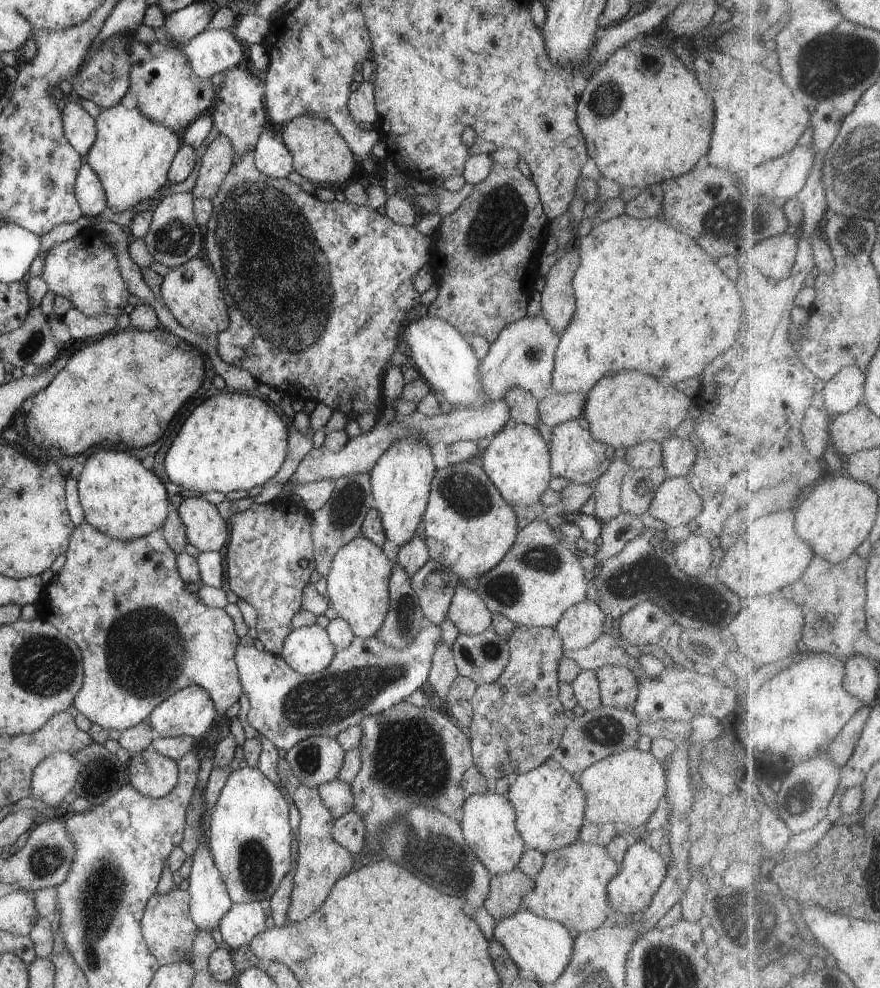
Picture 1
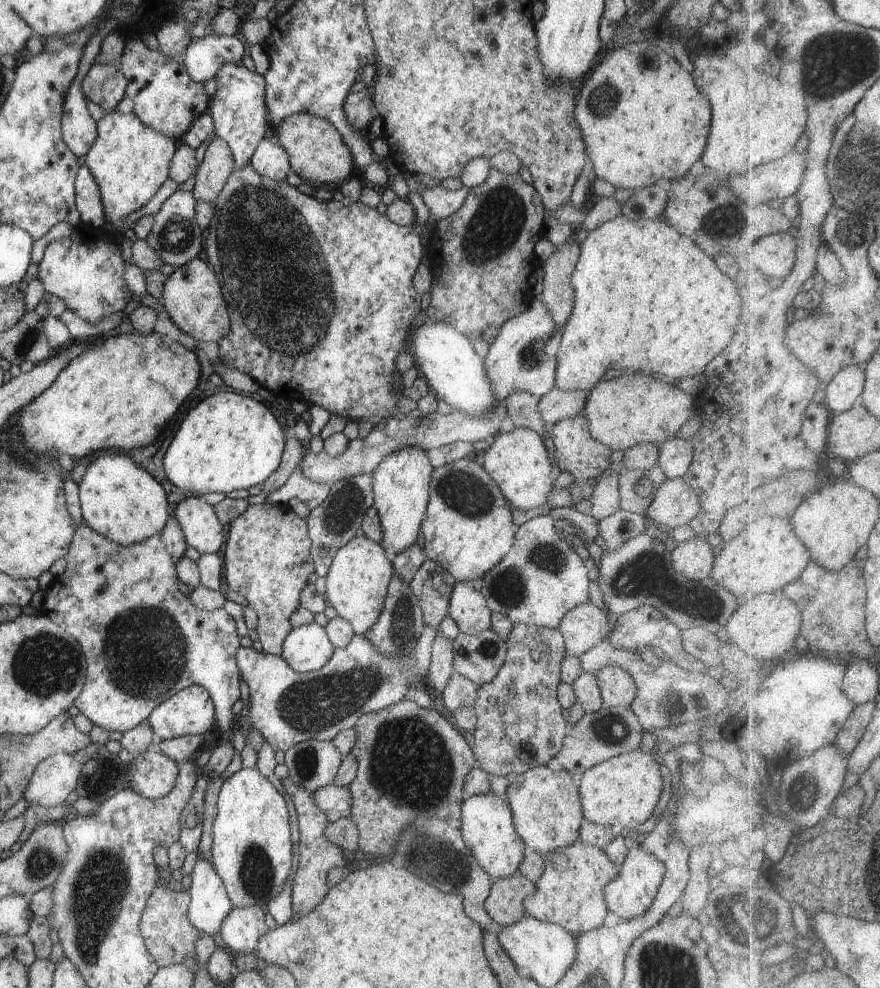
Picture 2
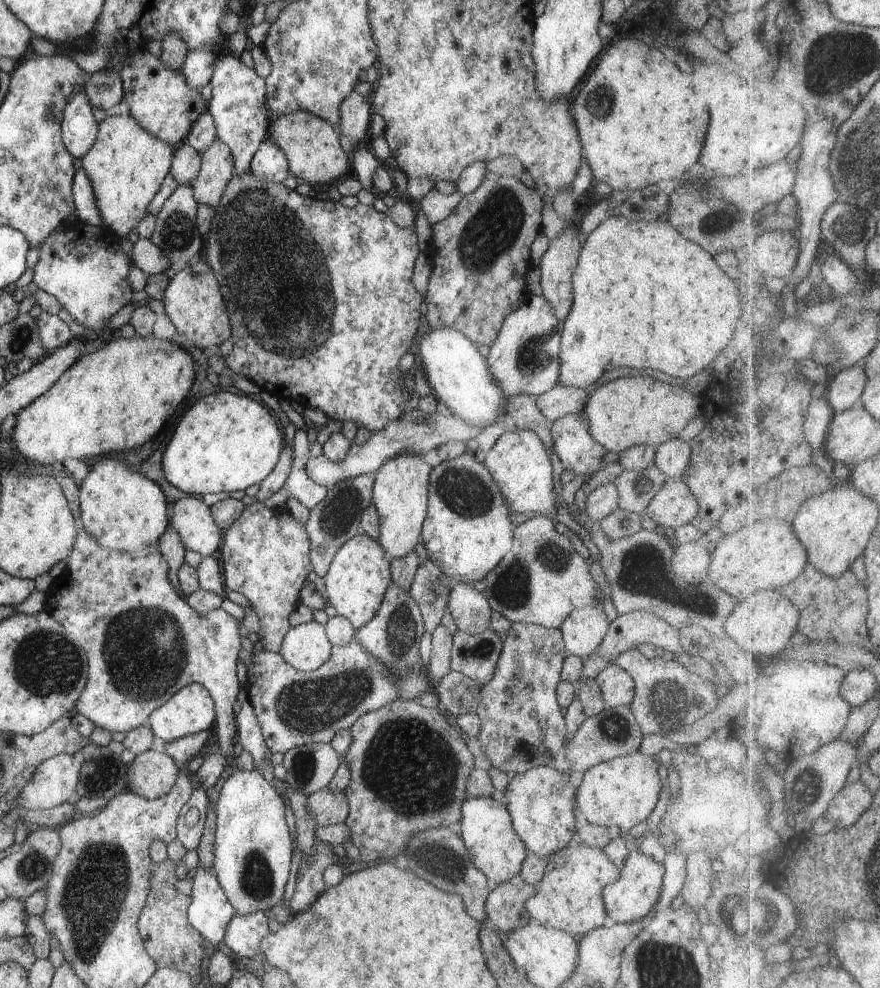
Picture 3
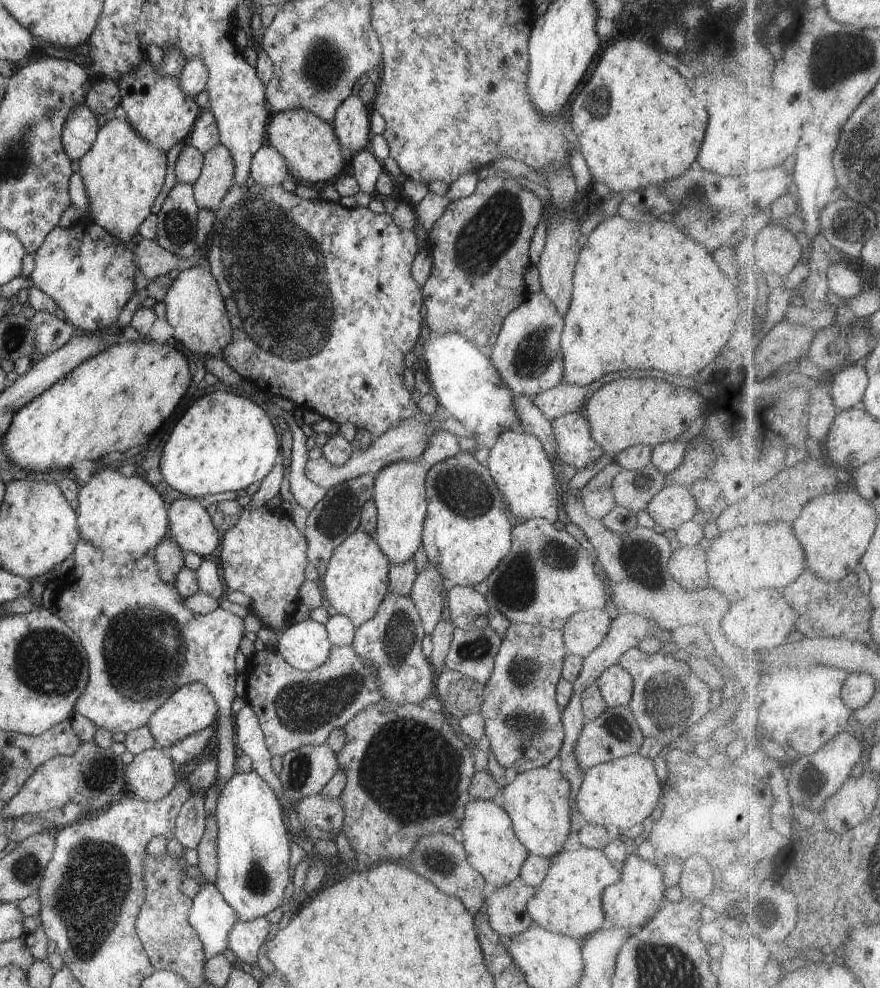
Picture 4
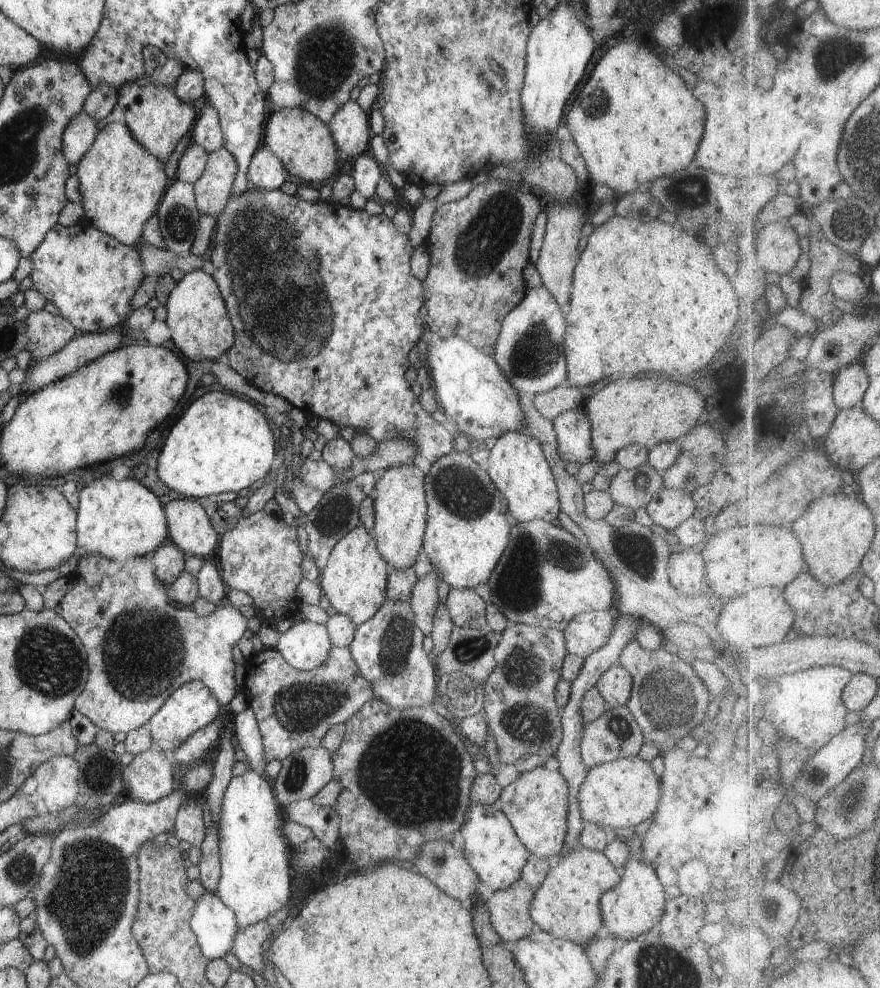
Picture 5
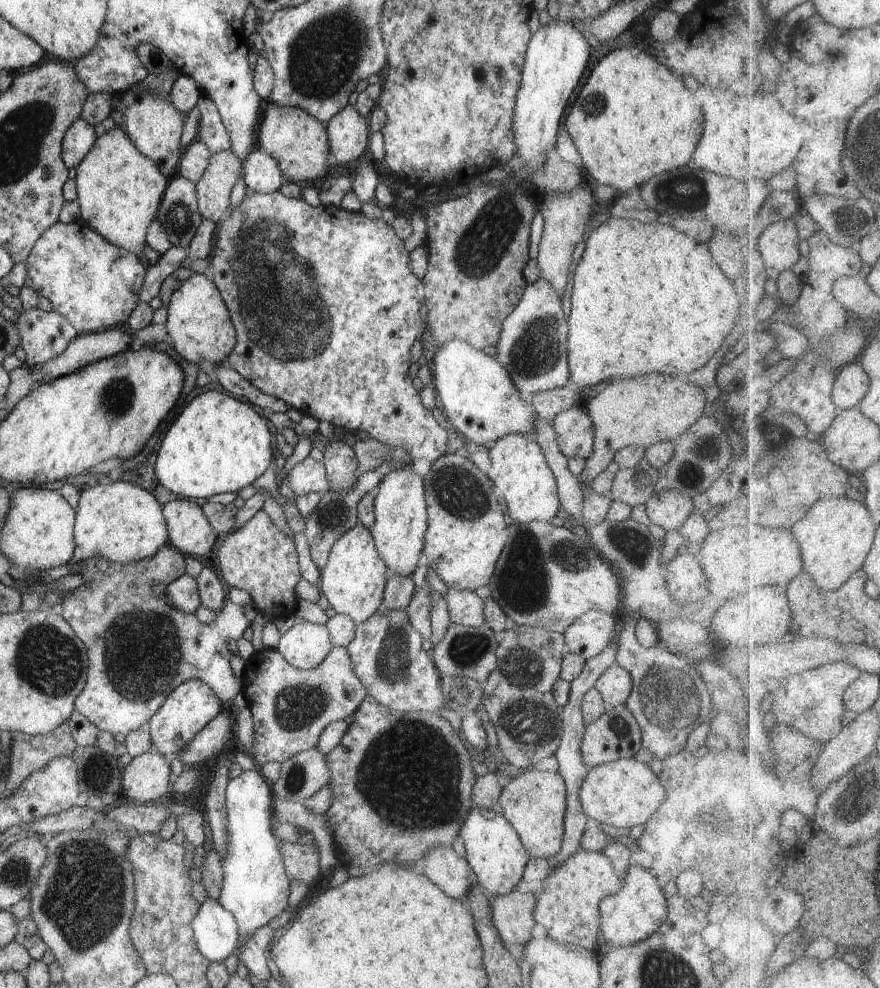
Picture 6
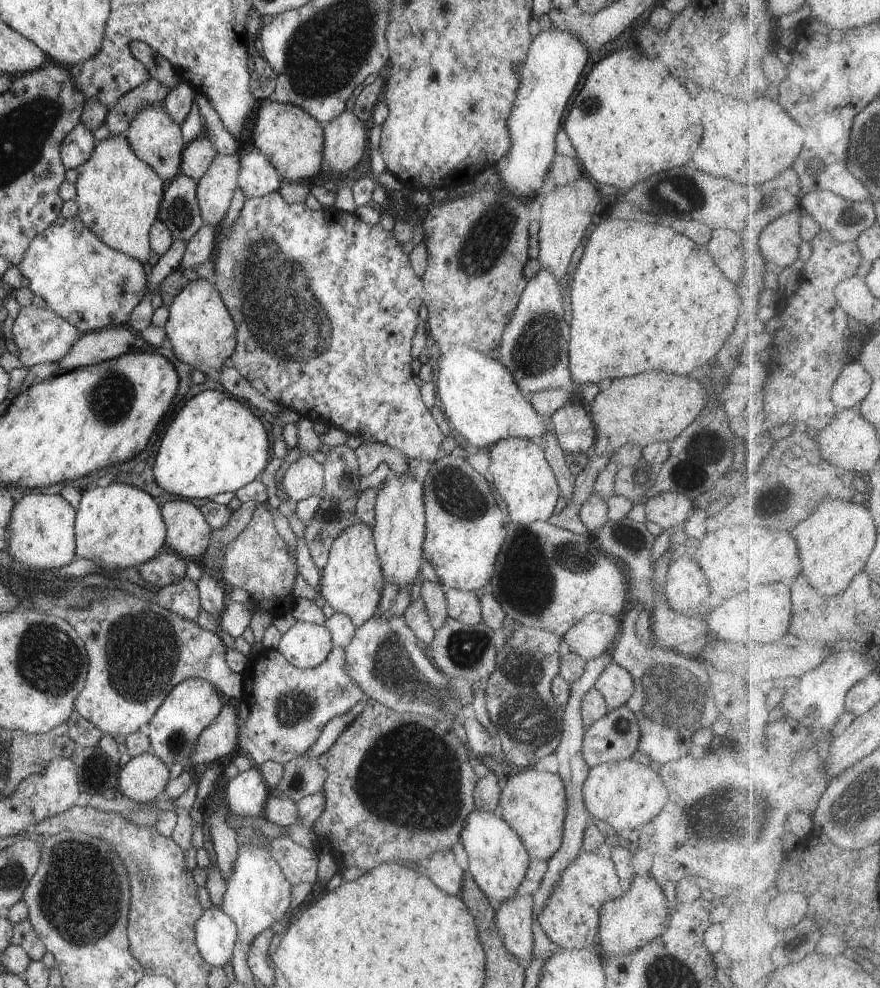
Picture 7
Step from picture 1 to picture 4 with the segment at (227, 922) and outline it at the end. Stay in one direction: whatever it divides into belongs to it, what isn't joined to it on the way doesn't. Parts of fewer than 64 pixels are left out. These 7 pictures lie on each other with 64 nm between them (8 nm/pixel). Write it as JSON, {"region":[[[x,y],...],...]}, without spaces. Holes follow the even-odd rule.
{"region":[[[266,916],[247,922],[236,920],[228,934],[228,948],[234,953],[238,964],[258,963],[258,951],[270,934],[270,922]]]}

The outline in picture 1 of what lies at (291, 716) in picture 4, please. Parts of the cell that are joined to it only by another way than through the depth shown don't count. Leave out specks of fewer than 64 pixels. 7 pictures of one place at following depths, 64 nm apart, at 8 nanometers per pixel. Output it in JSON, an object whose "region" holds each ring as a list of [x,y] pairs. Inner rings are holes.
{"region":[[[425,622],[415,639],[402,649],[388,646],[376,637],[355,636],[346,648],[336,651],[324,670],[310,675],[292,670],[279,655],[239,644],[235,663],[243,693],[250,702],[248,722],[278,750],[287,751],[308,737],[335,739],[348,727],[360,725],[364,717],[406,701],[426,682],[434,651],[442,641],[440,632],[440,625]]]}

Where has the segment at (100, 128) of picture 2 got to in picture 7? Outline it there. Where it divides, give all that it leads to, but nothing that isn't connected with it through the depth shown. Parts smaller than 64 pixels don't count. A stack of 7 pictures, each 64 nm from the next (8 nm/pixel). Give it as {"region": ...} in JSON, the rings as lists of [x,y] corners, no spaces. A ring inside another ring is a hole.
{"region":[[[111,134],[101,142],[96,141],[90,158],[77,171],[75,202],[82,223],[113,250],[148,266],[151,251],[148,234],[158,219],[167,183],[134,154],[124,134]]]}

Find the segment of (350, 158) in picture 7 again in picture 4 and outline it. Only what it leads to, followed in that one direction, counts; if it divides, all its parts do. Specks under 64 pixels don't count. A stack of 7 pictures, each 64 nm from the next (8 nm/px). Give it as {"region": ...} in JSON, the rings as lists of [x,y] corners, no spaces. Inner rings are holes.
{"region":[[[351,95],[337,109],[334,122],[336,138],[342,149],[350,152],[363,152],[369,149],[372,135],[369,124],[370,107],[368,107],[360,96]]]}

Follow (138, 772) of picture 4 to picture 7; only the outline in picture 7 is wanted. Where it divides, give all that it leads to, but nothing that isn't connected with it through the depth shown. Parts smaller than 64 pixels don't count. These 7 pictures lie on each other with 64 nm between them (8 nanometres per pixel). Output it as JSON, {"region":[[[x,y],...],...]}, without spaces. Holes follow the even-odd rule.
{"region":[[[151,752],[132,757],[118,774],[116,794],[124,801],[151,803],[166,789],[170,781],[169,769]]]}

